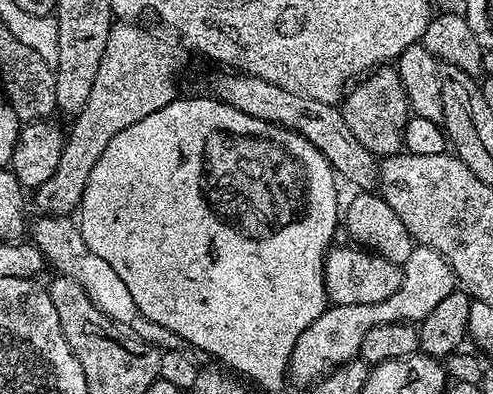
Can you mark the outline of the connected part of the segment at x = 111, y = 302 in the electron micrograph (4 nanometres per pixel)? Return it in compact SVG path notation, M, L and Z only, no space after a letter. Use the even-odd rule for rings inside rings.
M41 215L38 218L38 221L34 225L32 222L31 225L31 233L33 229L31 241L45 256L48 268L50 270L53 268L54 274L75 279L75 283L79 283L79 287L87 291L91 303L95 303L97 310L107 315L115 324L120 325L122 330L128 331L132 336L143 339L147 344L154 345L156 349L162 351L167 349L182 351L186 348L185 341L179 335L175 335L175 331L167 331L167 327L147 319L147 315L139 311L135 299L131 299L131 291L127 291L127 283L123 283L123 279L115 275L115 267L111 267L107 259L99 259L99 255L95 255L91 247L87 247L87 239L83 239L80 224L72 216Z

